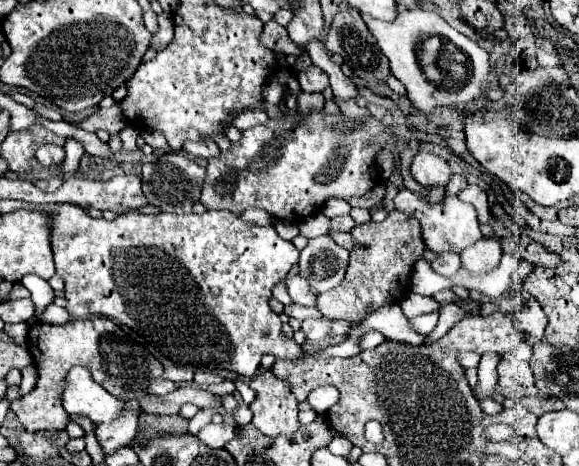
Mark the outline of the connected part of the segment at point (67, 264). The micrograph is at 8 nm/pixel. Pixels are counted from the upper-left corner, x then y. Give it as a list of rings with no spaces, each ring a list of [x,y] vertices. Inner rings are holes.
[[[63,203],[56,210],[50,210],[50,214],[54,214],[54,222],[52,222],[54,262],[56,262],[56,272],[64,278],[64,296],[68,302],[66,310],[70,312],[70,316],[74,316],[74,318],[108,316],[114,322],[126,324],[134,332],[142,334],[160,354],[164,354],[166,358],[170,358],[176,364],[202,366],[202,368],[210,368],[210,370],[232,370],[246,378],[252,378],[258,372],[264,354],[274,354],[276,358],[286,358],[286,360],[298,358],[302,354],[302,348],[294,340],[288,340],[282,336],[282,322],[280,322],[278,314],[272,312],[268,306],[268,298],[272,296],[272,286],[286,278],[290,268],[298,262],[298,254],[300,254],[292,242],[278,236],[274,226],[258,226],[258,224],[242,222],[238,216],[228,214],[226,210],[206,210],[204,214],[184,214],[184,216],[164,214],[164,212],[160,212],[160,214],[128,212],[128,214],[120,214],[116,220],[108,222],[104,218],[96,220],[96,218],[88,216],[86,210],[74,206],[74,204]]]

